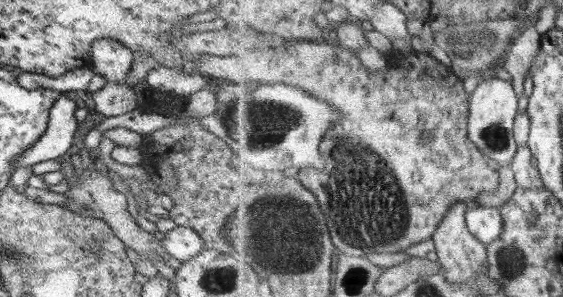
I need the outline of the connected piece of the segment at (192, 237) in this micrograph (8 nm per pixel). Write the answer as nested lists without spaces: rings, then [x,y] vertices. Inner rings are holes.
[[[178,225],[164,234],[164,238],[160,242],[165,254],[173,256],[181,263],[199,255],[204,249],[204,244],[198,234],[189,227]]]

